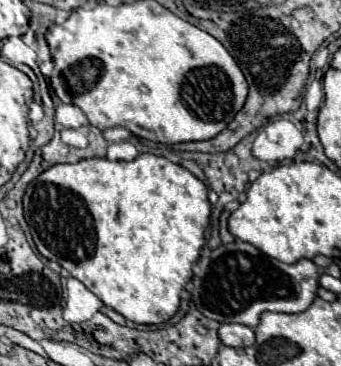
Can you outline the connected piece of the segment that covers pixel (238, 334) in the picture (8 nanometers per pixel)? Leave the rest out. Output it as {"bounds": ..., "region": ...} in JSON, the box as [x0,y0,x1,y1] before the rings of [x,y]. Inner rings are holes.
{"bounds":[218,324,254,348],"region":[[[222,324],[218,328],[218,338],[224,346],[242,348],[254,344],[254,330],[242,324]]]}

